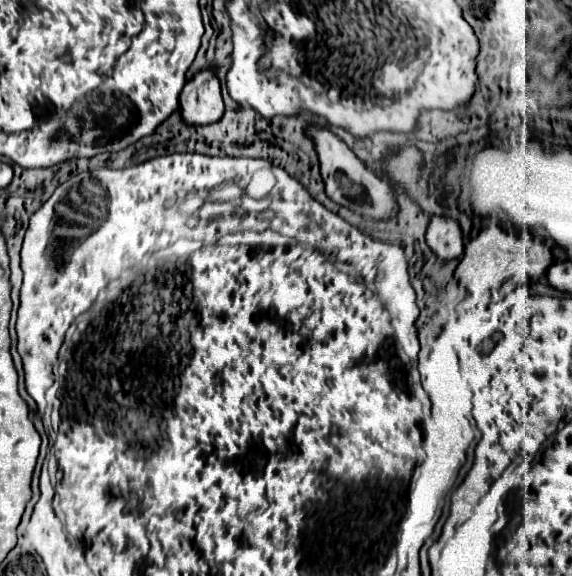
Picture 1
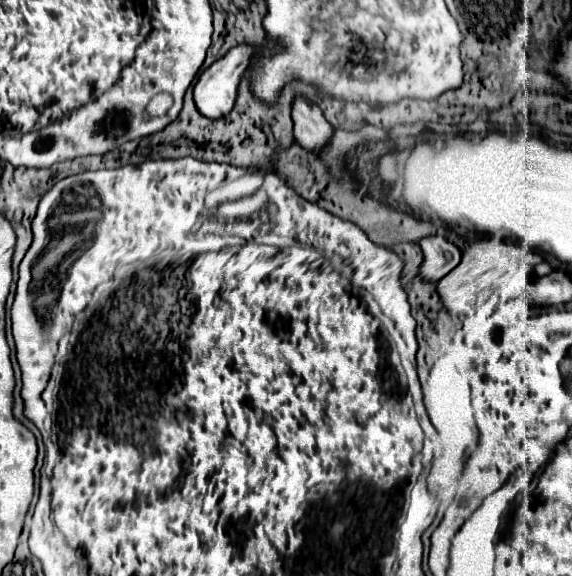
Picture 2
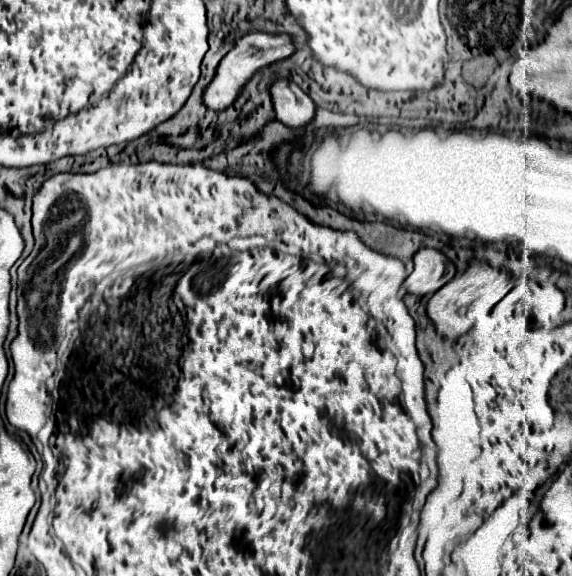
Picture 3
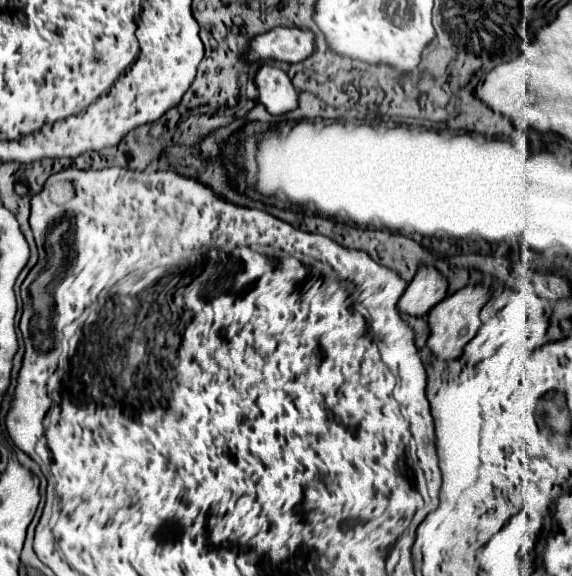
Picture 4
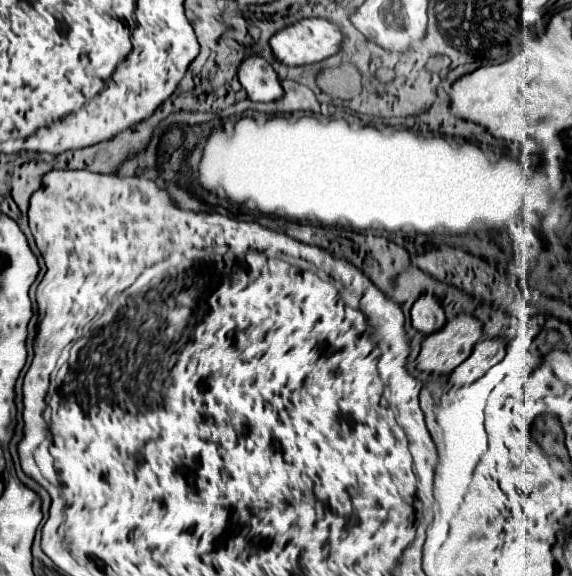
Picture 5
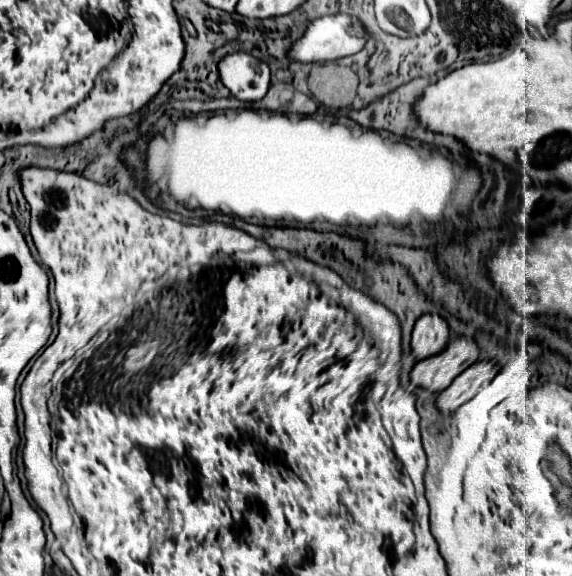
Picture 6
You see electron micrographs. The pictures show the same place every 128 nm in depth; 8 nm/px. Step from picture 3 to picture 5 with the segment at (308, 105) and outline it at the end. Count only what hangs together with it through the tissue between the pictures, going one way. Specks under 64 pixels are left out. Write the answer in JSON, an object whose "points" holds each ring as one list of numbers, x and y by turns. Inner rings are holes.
{"points":[[248,56,238,64,238,82,252,102,272,102,284,94,276,72,260,56]]}

